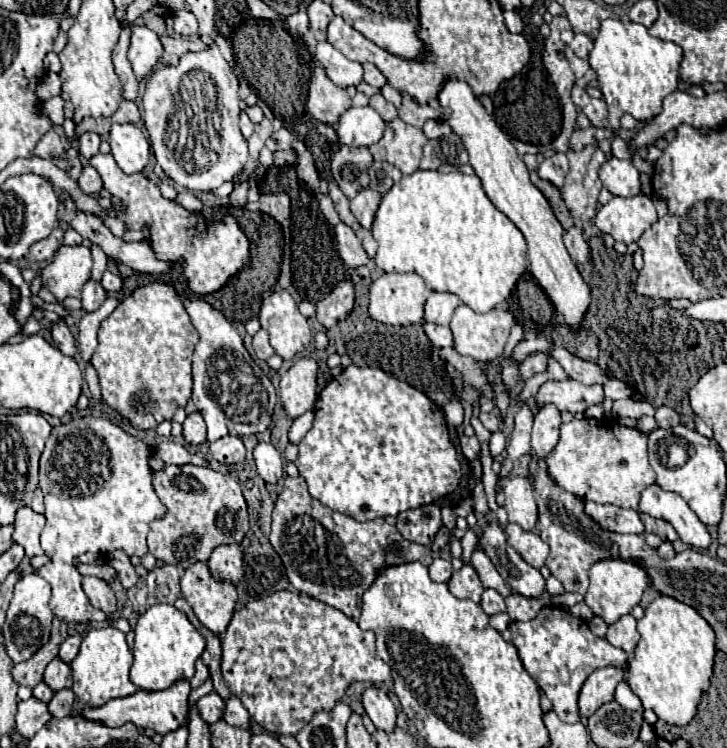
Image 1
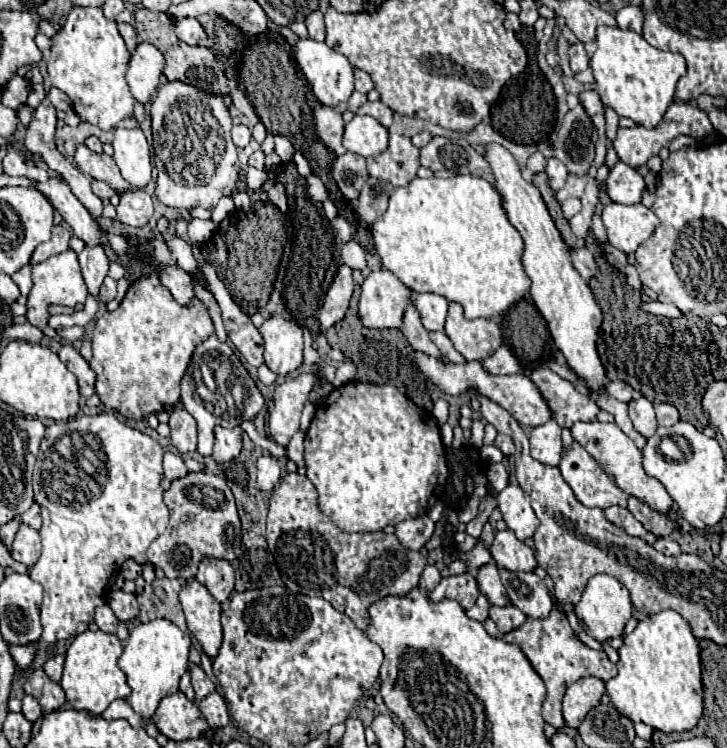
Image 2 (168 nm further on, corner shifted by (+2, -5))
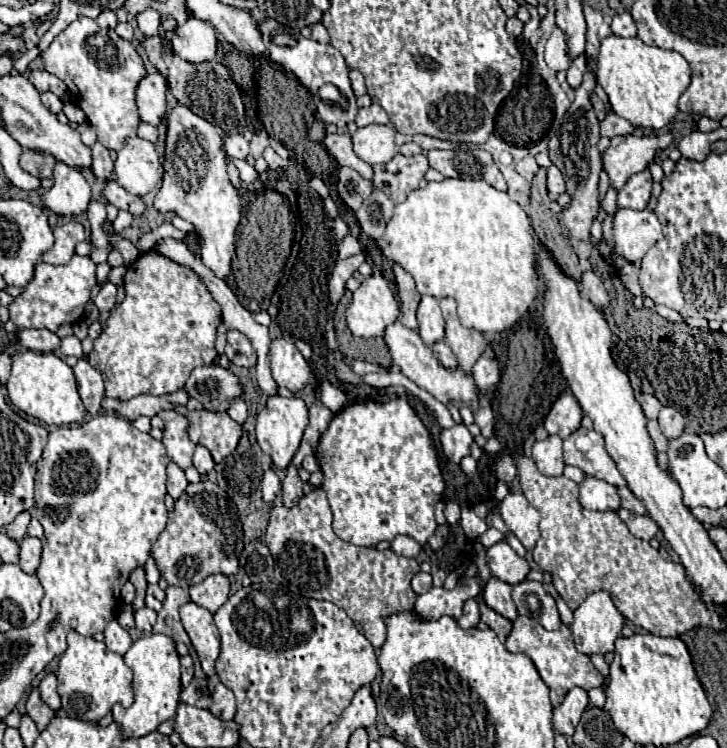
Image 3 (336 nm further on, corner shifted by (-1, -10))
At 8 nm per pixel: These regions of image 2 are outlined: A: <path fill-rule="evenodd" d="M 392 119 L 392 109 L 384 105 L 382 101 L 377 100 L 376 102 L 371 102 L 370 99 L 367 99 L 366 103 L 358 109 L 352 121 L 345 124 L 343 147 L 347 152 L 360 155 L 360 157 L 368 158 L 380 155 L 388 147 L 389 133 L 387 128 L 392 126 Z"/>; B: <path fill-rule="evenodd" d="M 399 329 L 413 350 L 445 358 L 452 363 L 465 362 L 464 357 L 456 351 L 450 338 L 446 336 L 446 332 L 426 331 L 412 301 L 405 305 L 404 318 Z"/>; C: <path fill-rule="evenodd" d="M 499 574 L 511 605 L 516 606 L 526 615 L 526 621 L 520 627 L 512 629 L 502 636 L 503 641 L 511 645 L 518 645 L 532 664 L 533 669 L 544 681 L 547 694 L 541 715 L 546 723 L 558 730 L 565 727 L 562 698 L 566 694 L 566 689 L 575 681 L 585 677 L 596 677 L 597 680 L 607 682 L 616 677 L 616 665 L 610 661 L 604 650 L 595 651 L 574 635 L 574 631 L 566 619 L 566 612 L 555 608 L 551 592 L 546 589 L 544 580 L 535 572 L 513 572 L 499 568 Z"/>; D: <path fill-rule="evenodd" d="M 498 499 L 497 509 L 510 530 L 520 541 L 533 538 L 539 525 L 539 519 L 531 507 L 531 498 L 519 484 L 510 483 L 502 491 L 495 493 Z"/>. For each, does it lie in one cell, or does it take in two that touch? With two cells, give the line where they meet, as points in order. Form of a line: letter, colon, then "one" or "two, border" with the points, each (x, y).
A: two, border (357, 114), (373, 116), (387, 127)
B: two, border (429, 332), (429, 338), (443, 357)
C: two, border (554, 607), (543, 618), (533, 618), (531, 616), (526, 618)
D: one

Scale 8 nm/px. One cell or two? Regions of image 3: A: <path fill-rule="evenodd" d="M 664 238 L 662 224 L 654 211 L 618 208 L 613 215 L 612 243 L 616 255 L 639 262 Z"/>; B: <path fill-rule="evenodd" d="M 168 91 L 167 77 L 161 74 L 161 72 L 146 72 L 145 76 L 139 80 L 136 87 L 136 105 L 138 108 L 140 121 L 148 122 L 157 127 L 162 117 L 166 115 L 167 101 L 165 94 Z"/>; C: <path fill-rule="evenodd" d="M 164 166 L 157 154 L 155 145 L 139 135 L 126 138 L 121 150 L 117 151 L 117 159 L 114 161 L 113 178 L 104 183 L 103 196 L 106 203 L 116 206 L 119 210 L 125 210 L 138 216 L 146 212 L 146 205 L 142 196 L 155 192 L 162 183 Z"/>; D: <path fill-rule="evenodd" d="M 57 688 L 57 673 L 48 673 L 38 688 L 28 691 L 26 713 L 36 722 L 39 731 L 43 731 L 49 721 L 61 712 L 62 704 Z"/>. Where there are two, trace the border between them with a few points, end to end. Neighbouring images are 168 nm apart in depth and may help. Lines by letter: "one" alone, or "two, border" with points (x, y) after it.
A: one
B: one
C: two, border (113, 177), (121, 186), (140, 197)
D: two, border (38, 688), (39, 696), (57, 712)

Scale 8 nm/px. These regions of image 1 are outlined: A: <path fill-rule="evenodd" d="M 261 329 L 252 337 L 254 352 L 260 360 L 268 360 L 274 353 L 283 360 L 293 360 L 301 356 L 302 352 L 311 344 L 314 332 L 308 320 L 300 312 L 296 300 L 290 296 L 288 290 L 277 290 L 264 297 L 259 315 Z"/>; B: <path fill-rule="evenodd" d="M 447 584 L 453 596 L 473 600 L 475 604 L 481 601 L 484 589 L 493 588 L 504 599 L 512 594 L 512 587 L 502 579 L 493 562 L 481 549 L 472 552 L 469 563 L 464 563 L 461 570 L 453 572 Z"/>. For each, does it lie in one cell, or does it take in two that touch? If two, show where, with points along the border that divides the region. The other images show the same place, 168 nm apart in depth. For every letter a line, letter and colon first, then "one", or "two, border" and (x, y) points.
A: two, border (261, 329), (263, 328), (267, 332), (269, 344), (275, 352)
B: two, border (469, 562), (477, 575), (485, 588)

